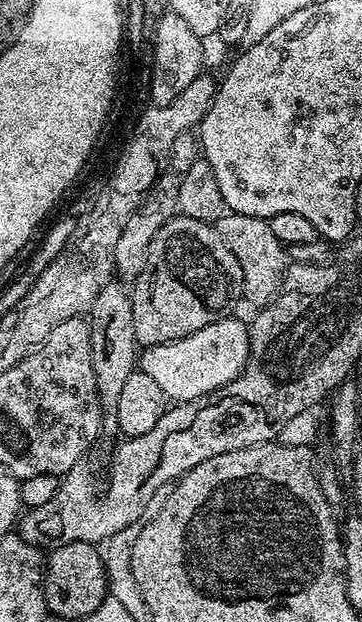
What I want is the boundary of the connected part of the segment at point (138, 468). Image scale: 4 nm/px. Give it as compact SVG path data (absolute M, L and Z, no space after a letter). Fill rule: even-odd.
M198 399L178 403L167 409L164 417L160 417L160 421L156 421L155 427L144 433L144 437L123 438L122 444L110 455L110 468L106 471L106 488L103 491L98 491L97 485L94 484L94 475L86 465L73 467L61 476L58 491L45 505L31 507L21 516L16 527L17 534L33 547L53 549L61 543L72 541L102 545L113 535L120 533L120 529L135 526L140 519L137 512L131 509L137 497L136 488L142 484L143 476L154 467L163 439L175 431L175 428L187 424L199 411Z

